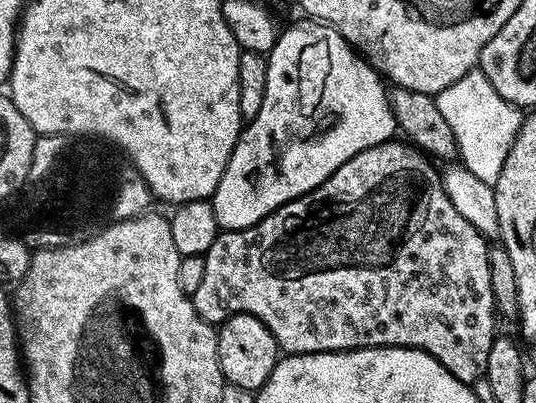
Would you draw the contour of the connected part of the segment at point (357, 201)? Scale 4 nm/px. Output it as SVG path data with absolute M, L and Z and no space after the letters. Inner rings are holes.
M391 139L385 141L382 145L373 145L364 151L360 151L360 155L352 155L352 159L348 159L348 163L344 163L335 171L332 176L324 183L320 183L320 187L316 187L312 192L306 193L296 200L288 202L284 207L280 207L274 213L268 214L259 225L253 225L247 229L228 229L219 232L216 243L212 243L212 247L208 247L208 251L204 255L202 265L202 278L198 281L194 293L192 289L192 300L196 311L200 315L200 319L204 319L209 325L218 327L228 318L233 317L236 313L247 313L256 319L260 319L260 323L264 323L264 327L268 327L268 331L272 331L272 335L278 341L279 350L283 354L291 353L345 353L347 349L384 349L393 347L395 349L419 349L428 355L432 355L432 359L439 361L443 367L452 375L456 375L456 379L467 383L473 383L485 374L488 367L488 353L492 350L493 341L496 338L494 331L494 317L496 318L496 310L494 308L494 296L492 295L492 271L490 270L490 249L488 248L487 238L483 237L480 231L476 229L467 219L456 211L452 205L451 199L445 193L442 185L442 179L439 170L434 170L430 166L431 162L413 144L407 143L402 139Z

